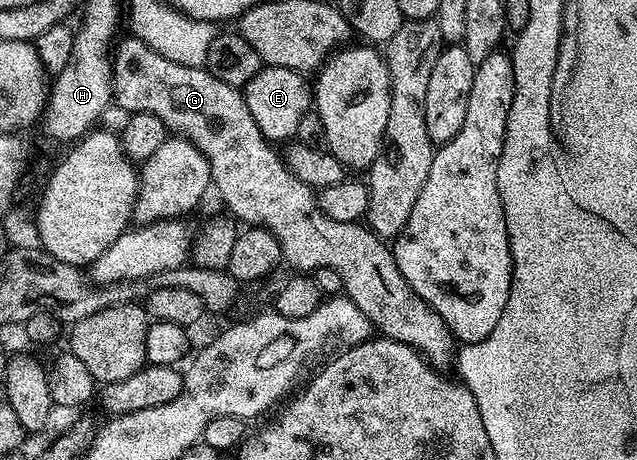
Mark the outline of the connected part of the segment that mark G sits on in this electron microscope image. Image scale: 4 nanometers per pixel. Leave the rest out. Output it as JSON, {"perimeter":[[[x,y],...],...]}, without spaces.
{"perimeter":[[[132,37],[122,38],[116,44],[115,54],[112,56],[113,60],[113,103],[116,106],[121,106],[125,113],[132,113],[135,111],[146,111],[155,117],[159,117],[163,121],[163,125],[170,132],[176,133],[184,139],[189,139],[194,143],[198,149],[204,153],[209,161],[209,178],[211,180],[212,190],[218,191],[221,194],[223,202],[229,206],[229,211],[234,220],[240,221],[242,219],[245,225],[249,227],[262,227],[263,230],[269,231],[279,241],[281,246],[282,260],[287,264],[290,263],[293,269],[301,273],[311,273],[317,267],[326,267],[327,269],[335,269],[335,273],[339,273],[341,278],[341,289],[344,298],[351,300],[351,302],[359,309],[359,313],[363,313],[369,318],[370,323],[384,338],[394,339],[400,343],[406,343],[408,347],[416,347],[430,363],[434,365],[442,365],[441,363],[450,362],[451,352],[455,347],[455,340],[449,327],[443,321],[443,317],[439,317],[439,313],[435,313],[435,309],[427,301],[423,301],[423,297],[419,297],[415,293],[415,289],[411,289],[411,285],[407,285],[407,281],[403,277],[403,273],[399,273],[397,262],[393,256],[392,250],[378,236],[374,235],[369,230],[368,226],[362,225],[360,222],[344,223],[343,221],[331,221],[331,217],[327,217],[321,212],[319,206],[318,196],[315,194],[314,188],[307,186],[303,181],[299,181],[299,177],[295,177],[295,173],[289,168],[288,162],[284,158],[277,156],[278,148],[270,143],[268,139],[263,137],[263,133],[259,133],[259,125],[255,125],[255,117],[251,117],[251,109],[247,109],[247,101],[244,94],[238,88],[231,85],[223,85],[223,81],[219,81],[213,76],[209,70],[202,67],[188,67],[187,65],[176,64],[175,61],[169,61],[167,57],[163,57],[159,53],[155,53],[155,49],[151,49],[143,41]]]}

